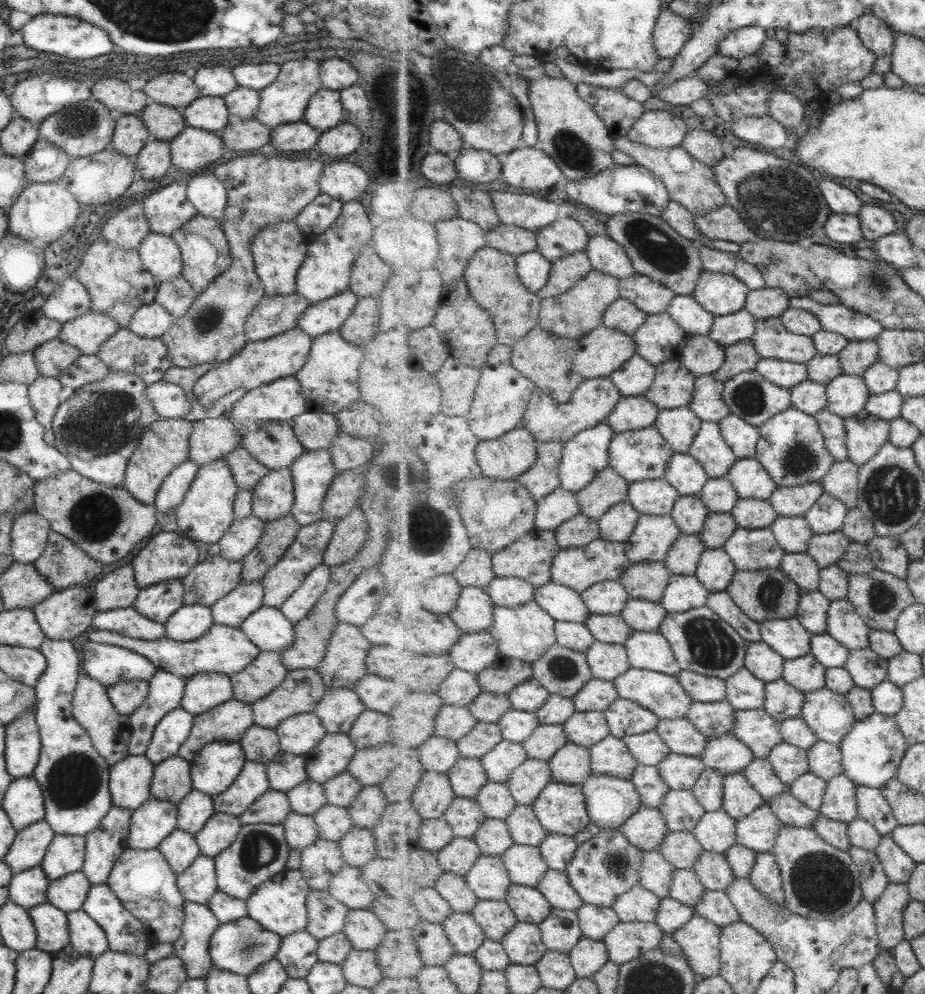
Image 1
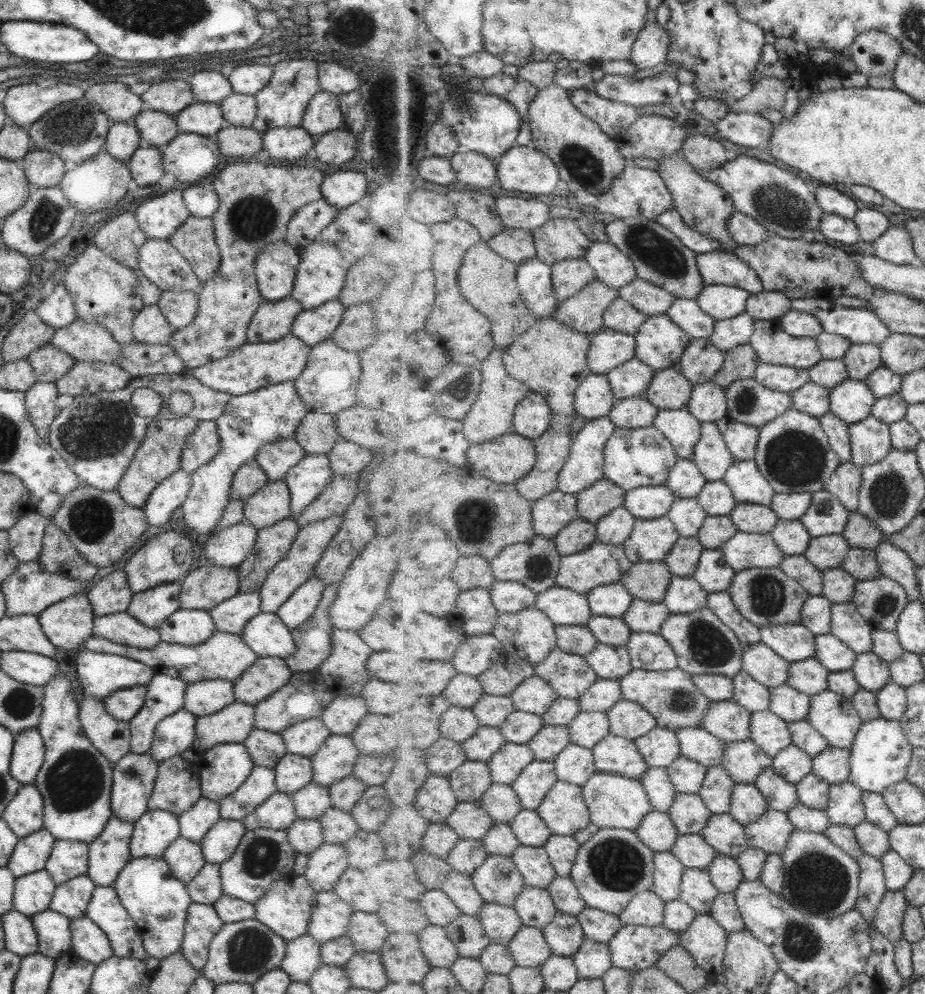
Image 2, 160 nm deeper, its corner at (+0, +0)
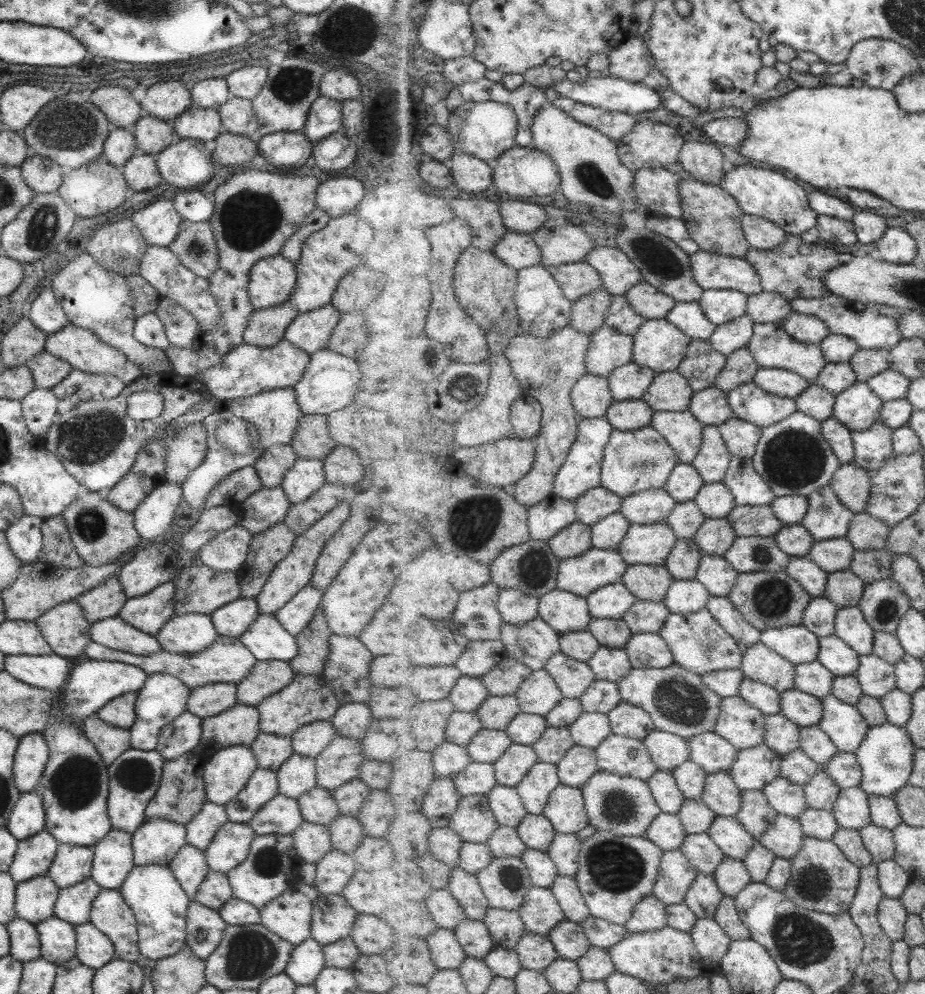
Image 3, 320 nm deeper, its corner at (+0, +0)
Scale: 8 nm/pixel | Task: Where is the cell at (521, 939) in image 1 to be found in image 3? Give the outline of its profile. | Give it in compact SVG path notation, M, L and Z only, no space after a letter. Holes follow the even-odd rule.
M527 930L521 937L516 952L523 968L529 970L544 971L550 964L561 958L549 937Z

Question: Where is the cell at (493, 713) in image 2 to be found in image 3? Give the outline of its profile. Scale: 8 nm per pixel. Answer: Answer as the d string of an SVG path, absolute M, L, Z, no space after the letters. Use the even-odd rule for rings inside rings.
M489 695L476 713L484 724L484 728L506 731L509 724L521 713L520 701L515 695Z

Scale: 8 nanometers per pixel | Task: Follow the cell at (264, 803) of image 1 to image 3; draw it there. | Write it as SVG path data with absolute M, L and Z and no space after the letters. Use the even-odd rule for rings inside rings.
M277 793L248 822L256 835L290 835L304 820L296 799Z

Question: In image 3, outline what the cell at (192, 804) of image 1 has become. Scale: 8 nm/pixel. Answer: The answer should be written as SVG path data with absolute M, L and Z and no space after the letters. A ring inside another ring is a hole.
M206 800L201 810L184 825L186 844L204 852L217 829L227 821L225 807Z

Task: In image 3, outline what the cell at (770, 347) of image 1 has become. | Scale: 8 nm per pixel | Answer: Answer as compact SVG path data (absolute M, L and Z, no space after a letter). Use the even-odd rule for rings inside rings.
M783 322L777 323L756 323L754 335L750 340L747 348L756 357L757 364L760 368L785 368L791 372L796 372L804 376L811 383L815 383L820 376L828 359L824 355L820 345L805 343L792 337L784 327Z

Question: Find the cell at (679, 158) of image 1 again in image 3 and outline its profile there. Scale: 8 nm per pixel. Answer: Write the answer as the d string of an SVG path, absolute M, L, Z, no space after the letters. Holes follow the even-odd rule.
M682 179L680 195L684 207L682 219L688 226L691 238L699 243L700 250L743 259L747 256L753 246L749 244L744 229L741 228L741 217L745 212L732 193L727 192L721 185Z

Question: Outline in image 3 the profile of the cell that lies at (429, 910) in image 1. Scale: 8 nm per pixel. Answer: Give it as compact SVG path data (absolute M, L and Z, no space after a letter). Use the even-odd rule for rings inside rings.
M448 888L432 889L432 893L424 902L440 928L455 930L467 919L460 901Z

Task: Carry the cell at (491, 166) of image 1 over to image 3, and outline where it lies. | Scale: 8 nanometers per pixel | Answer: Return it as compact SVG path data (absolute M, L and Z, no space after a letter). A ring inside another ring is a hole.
M463 152L454 154L451 172L458 188L465 192L483 192L494 183L494 164Z

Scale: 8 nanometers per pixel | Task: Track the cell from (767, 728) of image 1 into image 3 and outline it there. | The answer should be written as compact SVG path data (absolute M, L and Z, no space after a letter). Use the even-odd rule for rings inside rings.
M781 713L765 716L764 742L775 752L791 754L801 746L800 725L793 723Z

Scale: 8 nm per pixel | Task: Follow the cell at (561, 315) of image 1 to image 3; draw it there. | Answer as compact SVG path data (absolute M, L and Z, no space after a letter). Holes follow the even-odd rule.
M605 288L584 295L573 303L570 325L592 335L606 324L614 294Z

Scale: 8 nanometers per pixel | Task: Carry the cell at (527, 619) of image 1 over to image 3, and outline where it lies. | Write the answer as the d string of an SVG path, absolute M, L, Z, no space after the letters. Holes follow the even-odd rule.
M540 616L526 622L525 624L511 624L504 622L502 627L501 640L506 648L505 656L517 659L532 668L534 671L543 670L549 659L561 652L560 649L560 633L556 631Z

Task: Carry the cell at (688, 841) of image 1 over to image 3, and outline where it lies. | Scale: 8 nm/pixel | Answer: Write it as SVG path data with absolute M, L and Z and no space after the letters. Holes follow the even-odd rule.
M708 832L688 834L680 849L701 874L714 874L726 855Z

